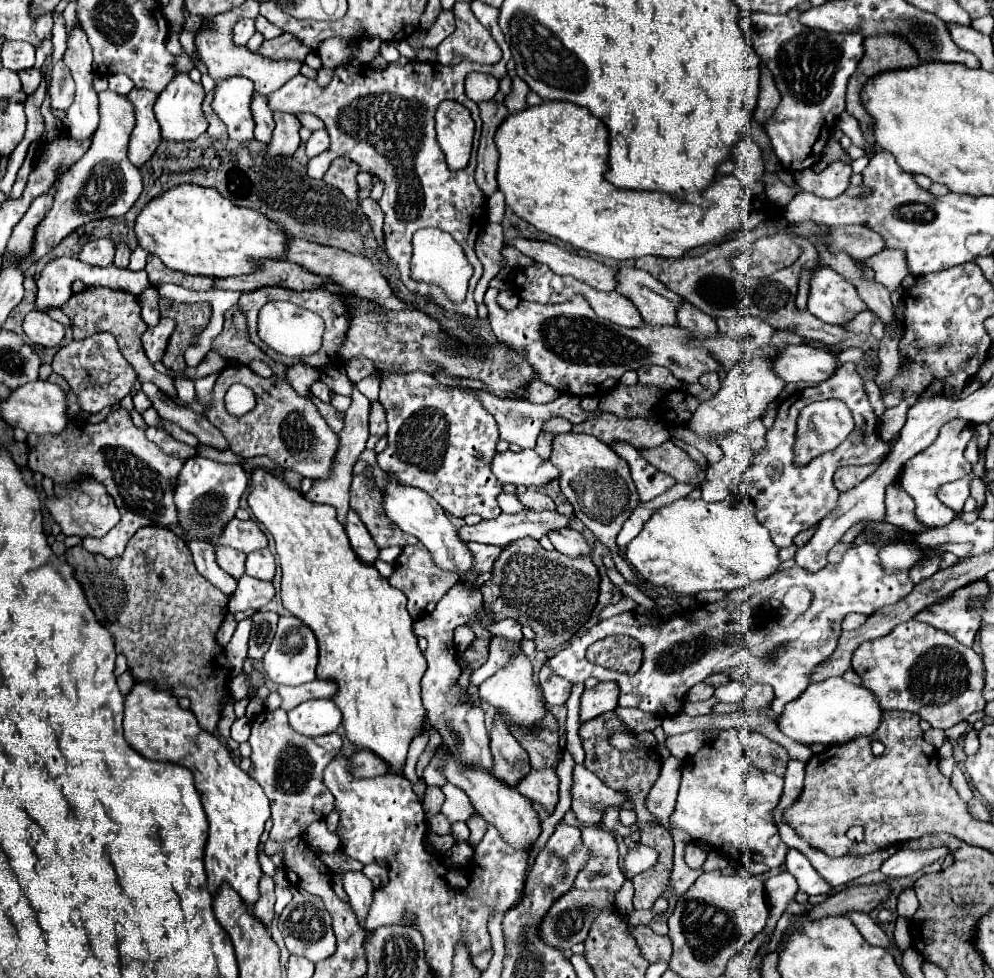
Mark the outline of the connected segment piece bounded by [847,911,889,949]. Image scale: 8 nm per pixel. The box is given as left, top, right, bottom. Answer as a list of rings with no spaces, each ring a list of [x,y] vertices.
[[[853,911],[853,913],[847,913],[847,917],[855,923],[855,927],[867,939],[869,945],[877,945],[877,947],[887,947],[889,949],[889,937],[883,933],[883,929],[867,913]]]

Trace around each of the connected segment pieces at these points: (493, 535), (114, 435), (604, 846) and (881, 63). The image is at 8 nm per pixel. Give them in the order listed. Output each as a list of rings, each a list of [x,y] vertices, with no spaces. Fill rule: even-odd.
[[[521,511],[515,515],[501,513],[497,519],[481,521],[473,527],[459,529],[459,537],[463,537],[463,543],[477,541],[485,545],[499,545],[505,547],[517,539],[533,537],[541,539],[551,531],[563,529],[571,519],[565,519],[557,511]]]
[[[125,409],[111,411],[105,421],[93,425],[93,423],[77,423],[69,421],[69,425],[59,435],[29,435],[29,463],[27,467],[35,473],[51,477],[55,483],[75,481],[79,475],[89,475],[95,481],[103,483],[109,491],[109,495],[115,499],[115,505],[121,513],[121,521],[109,531],[109,535],[103,535],[101,539],[83,539],[83,547],[91,553],[101,553],[105,557],[117,557],[125,551],[127,541],[133,537],[133,533],[139,527],[147,525],[159,525],[169,527],[173,521],[177,521],[175,505],[173,505],[173,491],[175,491],[175,475],[179,473],[179,467],[183,461],[177,457],[167,457],[155,443],[147,441],[143,429],[137,429]]]
[[[585,827],[581,829],[583,843],[591,849],[591,861],[577,875],[577,889],[607,889],[617,893],[625,883],[625,877],[617,865],[619,853],[615,837],[603,827]]]
[[[887,35],[887,37],[867,37],[867,39],[865,39],[865,57],[863,57],[863,61],[859,63],[857,71],[851,75],[851,81],[849,81],[849,85],[847,85],[847,113],[859,121],[859,129],[861,129],[865,141],[867,141],[869,147],[871,147],[871,149],[867,151],[869,157],[875,153],[877,145],[875,145],[875,137],[873,137],[873,131],[871,131],[873,121],[871,121],[871,115],[869,115],[869,113],[865,111],[865,107],[863,107],[861,91],[863,91],[865,83],[867,83],[871,77],[879,75],[879,73],[895,71],[895,69],[911,69],[911,67],[915,67],[915,65],[919,65],[917,53],[915,53],[915,51],[911,49],[911,45],[907,45],[901,37],[891,37],[891,35]]]

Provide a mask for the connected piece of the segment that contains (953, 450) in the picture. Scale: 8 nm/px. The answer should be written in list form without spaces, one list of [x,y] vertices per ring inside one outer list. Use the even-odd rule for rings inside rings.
[[[963,419],[949,421],[939,431],[939,437],[927,449],[923,449],[915,457],[911,457],[897,475],[897,485],[915,501],[915,515],[927,527],[943,527],[955,519],[955,513],[937,499],[937,489],[943,485],[943,481],[961,479],[972,470],[972,464],[965,459],[963,451],[969,445],[973,433],[975,431],[967,421],[963,421]]]

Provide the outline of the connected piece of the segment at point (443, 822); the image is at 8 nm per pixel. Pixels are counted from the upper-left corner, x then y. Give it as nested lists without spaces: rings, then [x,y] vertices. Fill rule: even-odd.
[[[438,813],[429,820],[429,827],[433,833],[446,835],[450,833],[450,824],[442,813]]]

